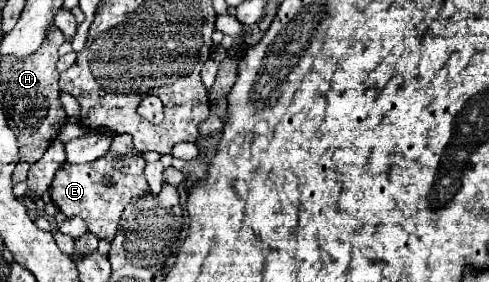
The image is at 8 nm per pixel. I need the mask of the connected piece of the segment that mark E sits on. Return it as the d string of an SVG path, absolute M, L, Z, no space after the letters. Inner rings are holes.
M135 151L133 155L105 155L85 165L65 163L51 183L51 199L61 209L65 217L81 217L87 223L87 231L97 235L97 239L107 239L109 243L115 239L115 233L121 223L123 209L149 193L149 185L145 181L143 169L147 161ZM103 179L111 179L107 185Z

